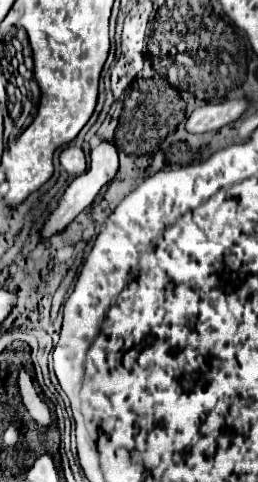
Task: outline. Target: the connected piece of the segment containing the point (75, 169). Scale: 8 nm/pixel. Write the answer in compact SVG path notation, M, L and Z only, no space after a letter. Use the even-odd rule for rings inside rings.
M76 145L62 149L62 153L60 153L60 165L62 165L70 175L80 175L80 173L86 169L86 159L84 159L82 149L76 147Z

